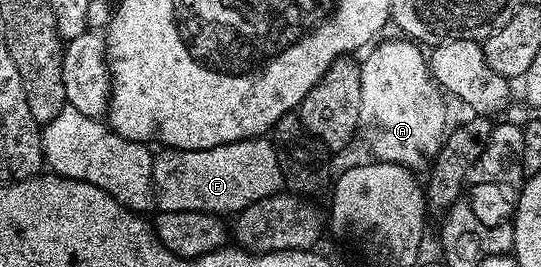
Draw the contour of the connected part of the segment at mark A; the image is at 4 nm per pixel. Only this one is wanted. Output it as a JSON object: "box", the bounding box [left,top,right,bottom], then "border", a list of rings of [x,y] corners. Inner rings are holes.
{"box":[359,36,448,172],"border":[[[403,36],[394,37],[388,42],[380,41],[372,45],[366,51],[367,59],[359,62],[359,120],[364,127],[375,126],[368,132],[367,138],[371,141],[372,152],[375,153],[372,155],[378,161],[401,164],[419,172],[423,165],[424,169],[434,159],[448,133],[447,106],[443,103],[445,94],[431,74],[428,55],[414,41]]]}

